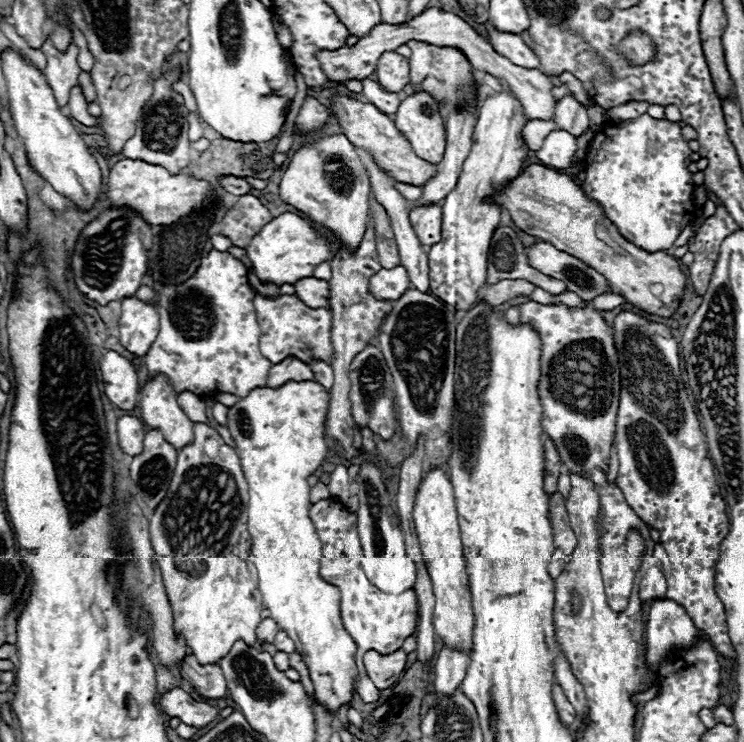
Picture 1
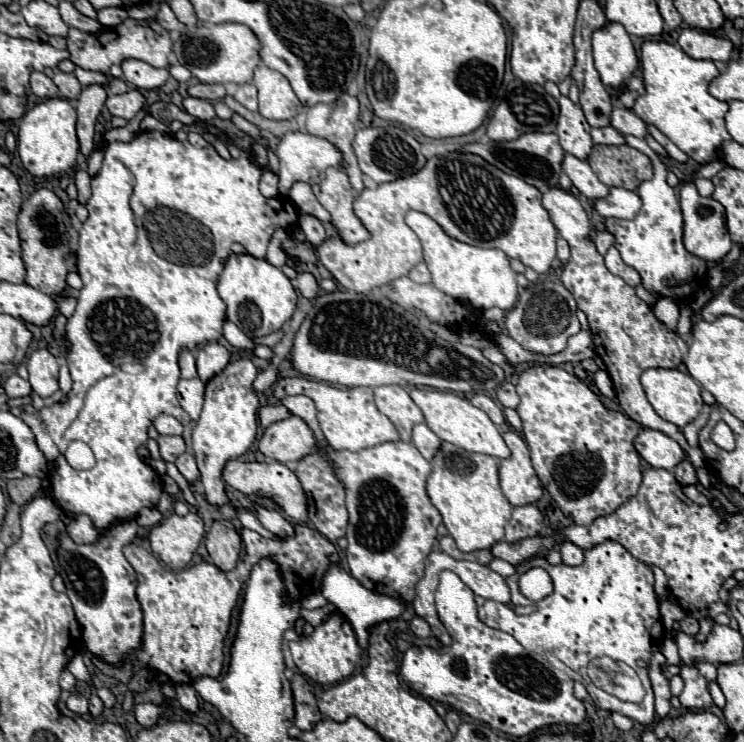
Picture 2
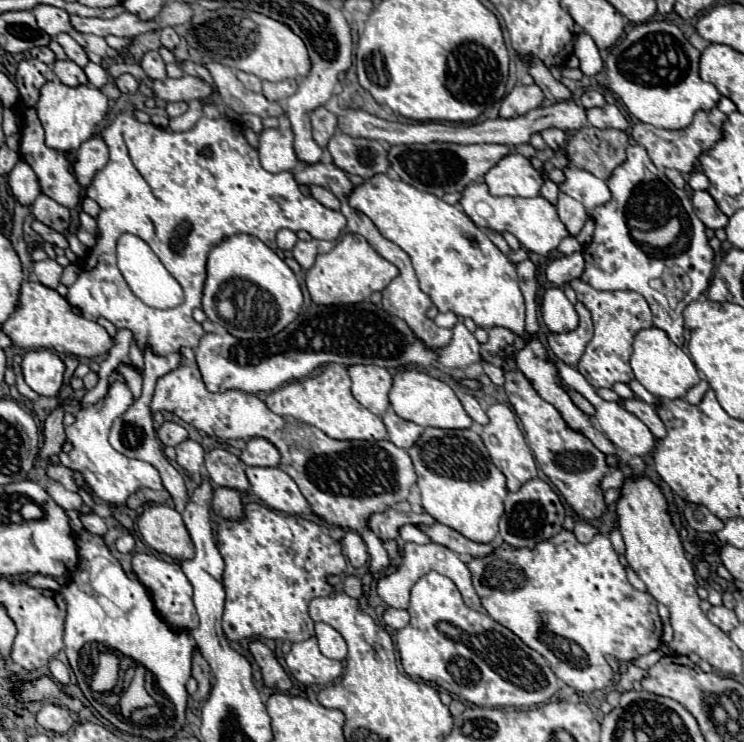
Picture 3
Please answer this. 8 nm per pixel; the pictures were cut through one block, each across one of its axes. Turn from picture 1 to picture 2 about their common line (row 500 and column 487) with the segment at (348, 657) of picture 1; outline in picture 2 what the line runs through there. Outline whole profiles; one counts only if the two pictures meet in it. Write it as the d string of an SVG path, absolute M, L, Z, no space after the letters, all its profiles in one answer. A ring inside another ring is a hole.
M408 212L406 224L416 232L424 248L424 262L432 272L432 284L448 296L454 296L460 302L468 302L478 310L488 310L492 306L502 308L504 312L512 310L518 298L516 274L510 268L508 256L496 248L474 248L464 242L450 238L430 216L422 212Z

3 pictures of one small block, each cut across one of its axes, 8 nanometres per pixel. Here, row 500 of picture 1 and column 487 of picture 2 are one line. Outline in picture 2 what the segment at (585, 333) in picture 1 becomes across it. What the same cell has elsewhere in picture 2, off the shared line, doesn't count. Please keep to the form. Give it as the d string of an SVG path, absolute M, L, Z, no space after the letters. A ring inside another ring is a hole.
M606 540L606 542L596 544L594 548L586 550L586 562L580 566L574 566L574 568L570 568L566 564L552 566L540 556L530 558L530 560L518 564L516 574L506 578L506 582L512 588L514 606L518 606L518 604L534 606L536 610L528 616L518 616L518 614L514 614L512 606L488 600L484 606L478 608L478 618L486 626L512 634L526 650L540 654L554 668L566 672L573 681L584 684L597 707L609 712L620 712L620 714L640 722L642 726L650 726L654 722L654 718L656 718L654 694L652 694L652 686L648 680L648 670L638 666L638 662L650 660L652 654L656 650L660 650L662 640L664 640L664 624L662 624L662 618L658 612L656 597L666 599L673 596L677 599L687 599L687 607L690 610L690 607L697 605L696 598L692 598L690 592L686 592L678 586L670 588L670 584L664 592L655 591L652 570L646 564L642 564L640 560L636 560L622 544L612 542L612 540ZM536 566L544 568L554 582L554 592L538 602L528 600L518 592L520 574L524 574ZM598 656L618 658L618 660L626 662L628 666L636 668L636 672L646 688L646 696L644 696L642 704L622 702L592 684L592 680L588 676L588 666L590 666L590 660L598 658Z

